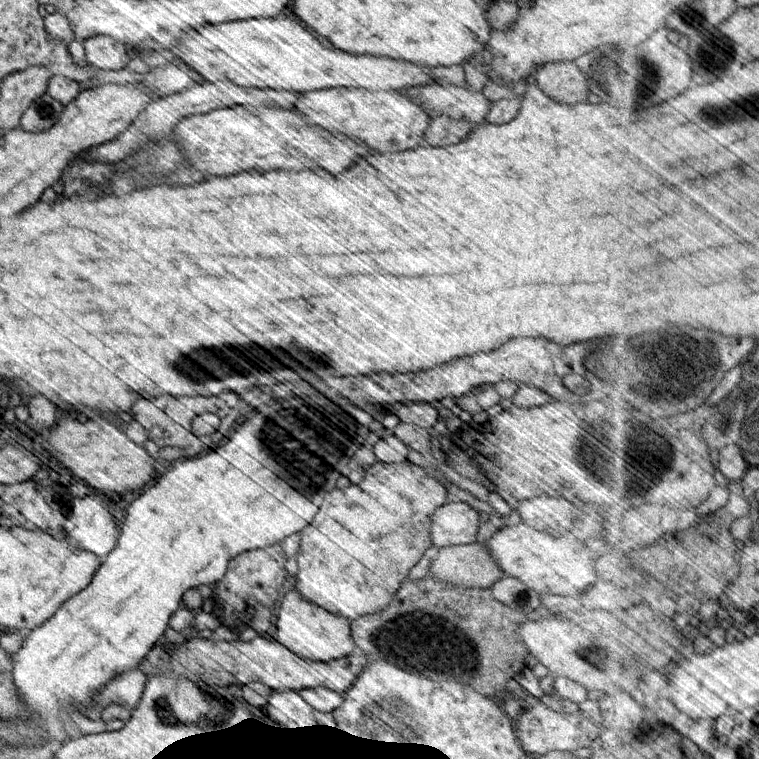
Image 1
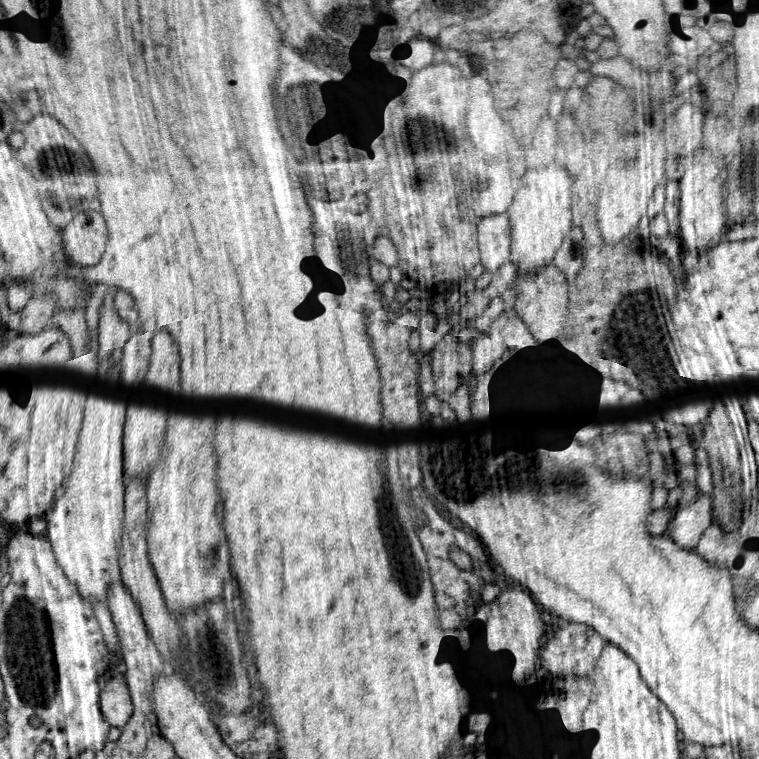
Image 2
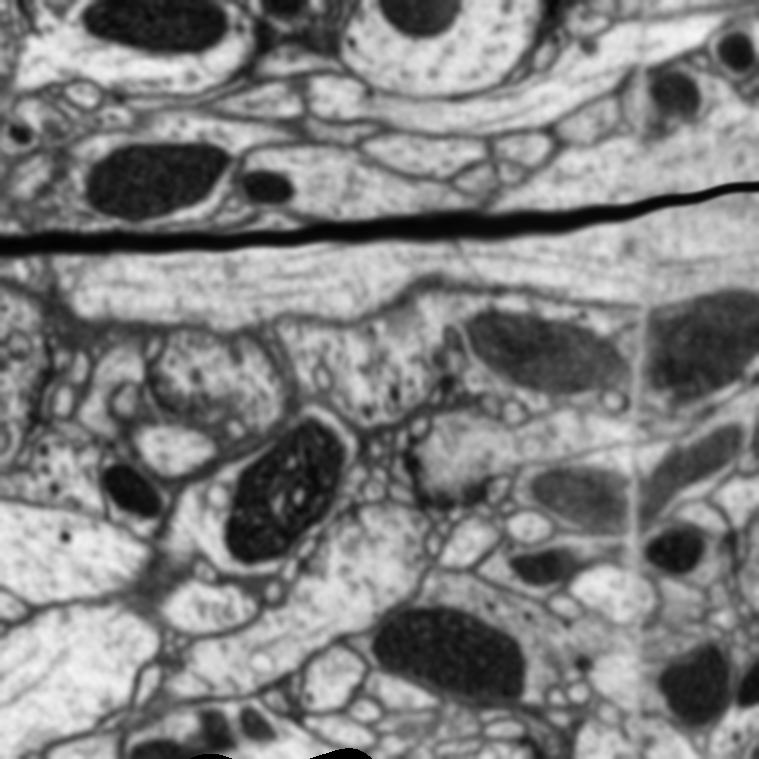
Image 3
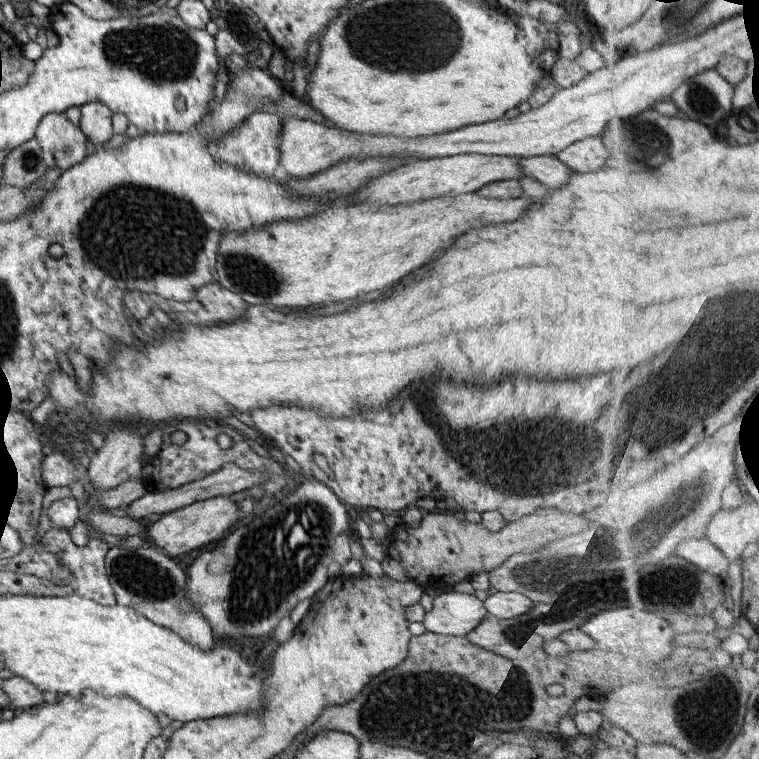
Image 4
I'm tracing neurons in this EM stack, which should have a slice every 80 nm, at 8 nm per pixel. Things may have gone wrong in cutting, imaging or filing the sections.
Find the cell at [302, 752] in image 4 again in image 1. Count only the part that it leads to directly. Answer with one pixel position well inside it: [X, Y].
[307, 629]

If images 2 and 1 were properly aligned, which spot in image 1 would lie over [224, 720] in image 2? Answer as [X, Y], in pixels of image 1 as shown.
[101, 159]

